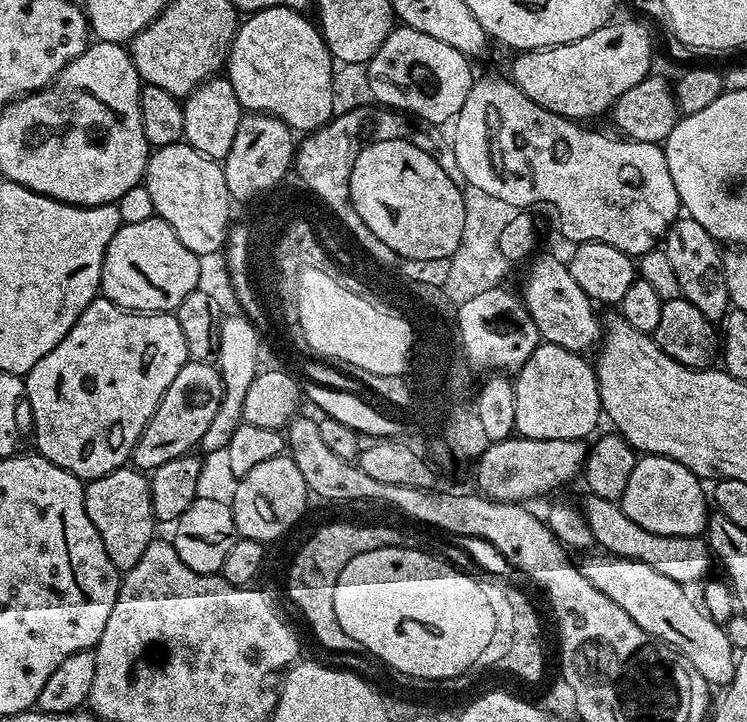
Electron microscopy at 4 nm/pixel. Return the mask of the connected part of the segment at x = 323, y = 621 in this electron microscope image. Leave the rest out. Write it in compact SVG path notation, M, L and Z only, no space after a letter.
M324 524L297 550L288 568L288 596L322 647L332 652L348 652L354 648L350 634L342 630L338 614L334 614L334 586L346 562L375 548L399 548L401 544L399 530L384 524Z

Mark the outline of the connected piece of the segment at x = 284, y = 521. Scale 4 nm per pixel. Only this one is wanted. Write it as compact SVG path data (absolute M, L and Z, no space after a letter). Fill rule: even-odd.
M281 454L254 466L250 474L239 477L232 500L232 513L237 537L269 542L284 536L304 516L310 493L291 456Z

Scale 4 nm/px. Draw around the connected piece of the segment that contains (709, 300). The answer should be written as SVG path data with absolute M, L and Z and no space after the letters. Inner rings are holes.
M684 214L669 226L662 241L662 249L678 278L681 297L698 306L698 310L702 310L708 320L723 321L730 312L730 305L724 273L724 252L718 241L704 227L698 226L691 216Z

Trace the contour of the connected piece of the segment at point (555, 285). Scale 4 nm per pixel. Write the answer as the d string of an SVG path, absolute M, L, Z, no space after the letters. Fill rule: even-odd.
M538 256L527 265L522 299L530 318L534 318L538 326L541 341L557 344L571 352L587 353L587 348L591 344L593 347L602 335L602 320L596 317L594 301L584 293L582 286L578 286L578 282L574 282L574 278L570 278L570 270L563 259Z

